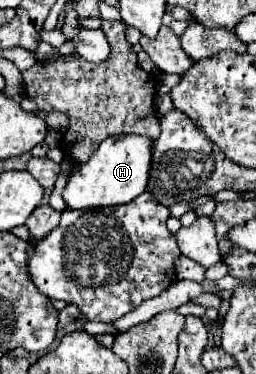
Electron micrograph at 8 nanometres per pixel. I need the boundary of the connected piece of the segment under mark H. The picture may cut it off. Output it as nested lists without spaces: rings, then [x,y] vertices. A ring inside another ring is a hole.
[[[135,135],[109,137],[99,145],[99,149],[91,155],[87,163],[81,163],[73,169],[61,197],[69,209],[123,205],[147,189],[149,169],[151,169],[151,141]]]

